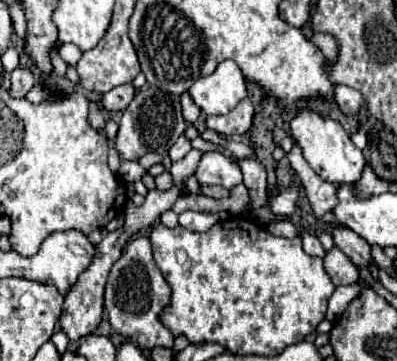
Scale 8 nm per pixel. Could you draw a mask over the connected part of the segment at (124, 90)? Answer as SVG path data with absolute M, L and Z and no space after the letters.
M126 83L126 85L120 85L120 87L114 87L112 91L108 91L104 97L102 97L102 107L108 109L108 111L124 111L126 105L130 105L132 97L134 97L134 85L132 83Z

